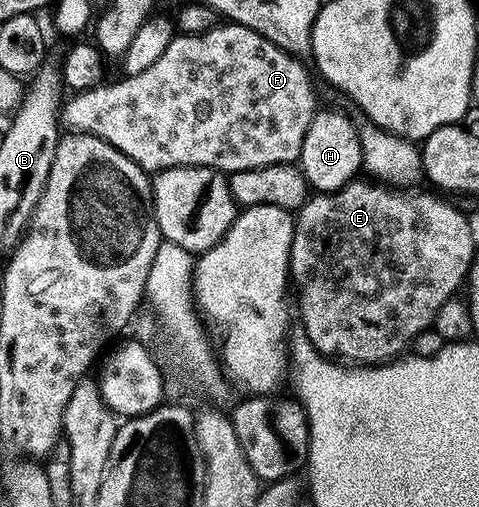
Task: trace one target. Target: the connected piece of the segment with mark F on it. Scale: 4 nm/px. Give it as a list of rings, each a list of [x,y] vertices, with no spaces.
[[[221,22],[215,27],[206,29],[197,35],[173,34],[166,49],[154,65],[142,69],[137,75],[124,75],[117,83],[105,82],[103,85],[91,87],[86,91],[73,94],[72,100],[65,102],[62,107],[62,123],[65,128],[81,135],[97,135],[102,141],[114,145],[130,161],[134,161],[143,171],[155,173],[171,167],[212,167],[215,171],[231,173],[240,170],[256,170],[264,166],[276,166],[279,163],[295,164],[302,153],[302,141],[306,141],[306,129],[310,129],[310,121],[318,110],[316,91],[308,80],[308,71],[303,67],[297,56],[284,51],[274,41],[266,41],[262,33],[254,29],[246,29],[246,25]]]

